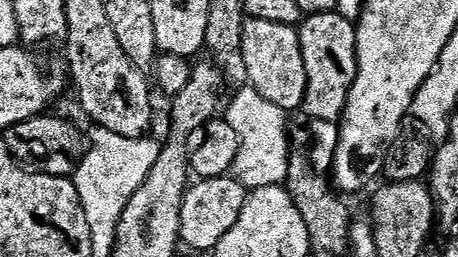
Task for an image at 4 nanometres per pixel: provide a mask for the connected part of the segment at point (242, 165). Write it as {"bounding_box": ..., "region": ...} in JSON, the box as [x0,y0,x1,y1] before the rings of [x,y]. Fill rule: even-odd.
{"bounding_box":[226,86,289,190],"region":[[[251,86],[241,87],[237,92],[240,93],[233,98],[226,113],[228,124],[234,126],[234,134],[238,134],[240,139],[238,158],[234,162],[231,175],[249,190],[283,185],[288,179],[289,117],[279,106]]]}

